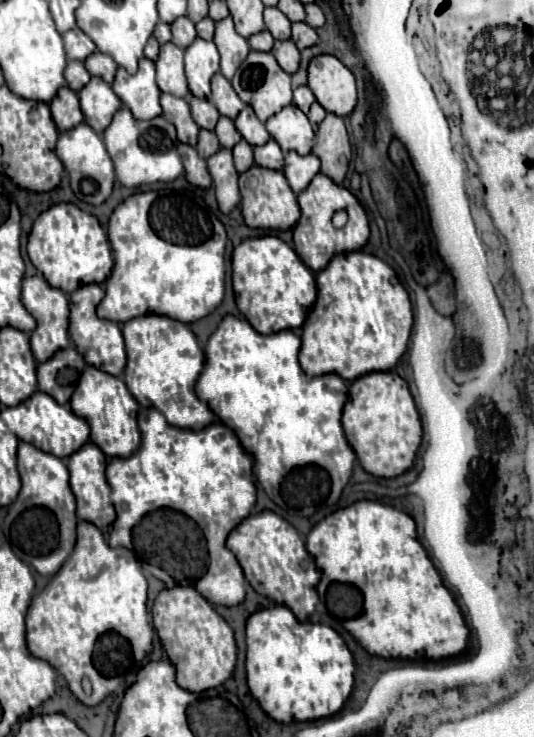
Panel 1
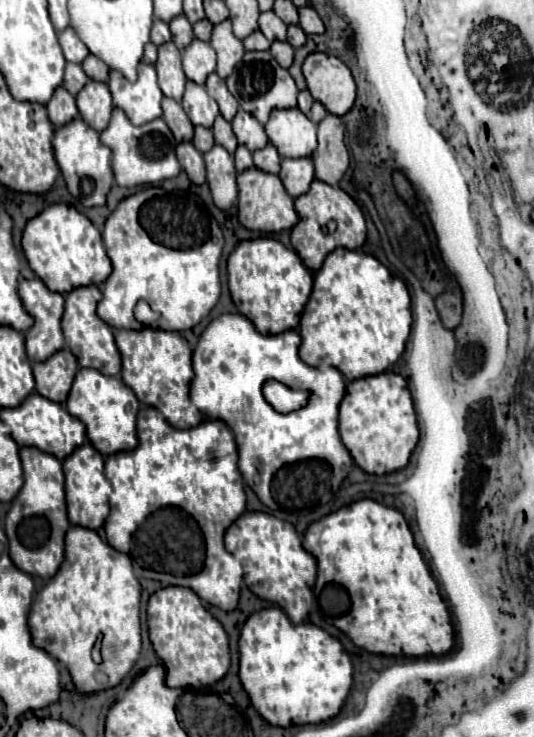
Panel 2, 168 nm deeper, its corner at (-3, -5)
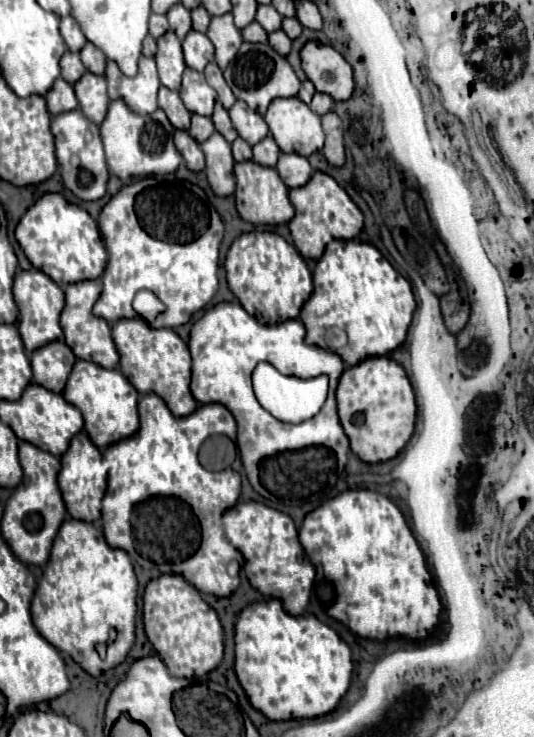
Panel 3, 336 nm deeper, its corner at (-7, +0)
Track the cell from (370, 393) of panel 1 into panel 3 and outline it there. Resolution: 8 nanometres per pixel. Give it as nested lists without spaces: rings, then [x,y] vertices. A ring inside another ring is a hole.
[[[389,355],[367,357],[347,367],[337,383],[339,421],[351,441],[351,451],[365,463],[393,459],[409,441],[415,429],[415,395],[405,369]]]

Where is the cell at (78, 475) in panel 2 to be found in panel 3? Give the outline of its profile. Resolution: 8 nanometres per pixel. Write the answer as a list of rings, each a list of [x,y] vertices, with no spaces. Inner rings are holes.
[[[79,431],[71,439],[69,449],[61,455],[61,471],[59,471],[57,483],[59,483],[59,489],[61,489],[63,501],[67,501],[65,503],[67,513],[73,519],[81,519],[81,521],[93,523],[93,521],[97,521],[101,517],[101,497],[105,493],[109,467],[111,467],[111,463],[107,463],[103,459],[103,453],[105,451],[97,449],[89,441],[89,437],[87,437],[85,431]]]

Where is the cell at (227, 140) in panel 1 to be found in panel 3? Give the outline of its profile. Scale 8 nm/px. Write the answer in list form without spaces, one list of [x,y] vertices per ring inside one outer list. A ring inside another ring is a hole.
[[[215,103],[215,111],[213,111],[211,119],[213,119],[215,129],[225,137],[225,141],[233,143],[233,141],[239,137],[239,135],[237,135],[237,131],[233,129],[233,123],[231,123],[231,119],[229,119],[227,109],[225,109],[221,103]]]

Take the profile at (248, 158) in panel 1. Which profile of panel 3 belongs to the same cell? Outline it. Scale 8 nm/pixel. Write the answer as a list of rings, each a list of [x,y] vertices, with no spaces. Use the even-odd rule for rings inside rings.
[[[237,137],[231,145],[233,145],[233,159],[235,161],[249,161],[253,157],[251,145],[247,141],[243,141],[241,137]]]

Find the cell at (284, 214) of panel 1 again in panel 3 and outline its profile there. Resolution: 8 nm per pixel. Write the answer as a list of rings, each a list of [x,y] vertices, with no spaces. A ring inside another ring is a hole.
[[[243,161],[243,163],[235,165],[233,173],[235,173],[235,181],[237,181],[235,207],[237,207],[237,213],[241,215],[241,219],[245,219],[253,225],[281,225],[281,223],[289,223],[293,219],[295,209],[289,201],[289,189],[281,181],[281,177],[275,169],[257,165],[253,161]]]

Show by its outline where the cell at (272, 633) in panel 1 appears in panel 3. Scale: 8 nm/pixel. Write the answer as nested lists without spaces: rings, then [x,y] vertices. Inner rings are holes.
[[[267,599],[247,605],[235,623],[235,673],[249,695],[251,705],[261,711],[271,721],[289,719],[313,719],[331,713],[339,699],[349,687],[349,677],[353,671],[351,651],[347,643],[325,623],[313,615],[293,617],[289,615],[281,601]]]

